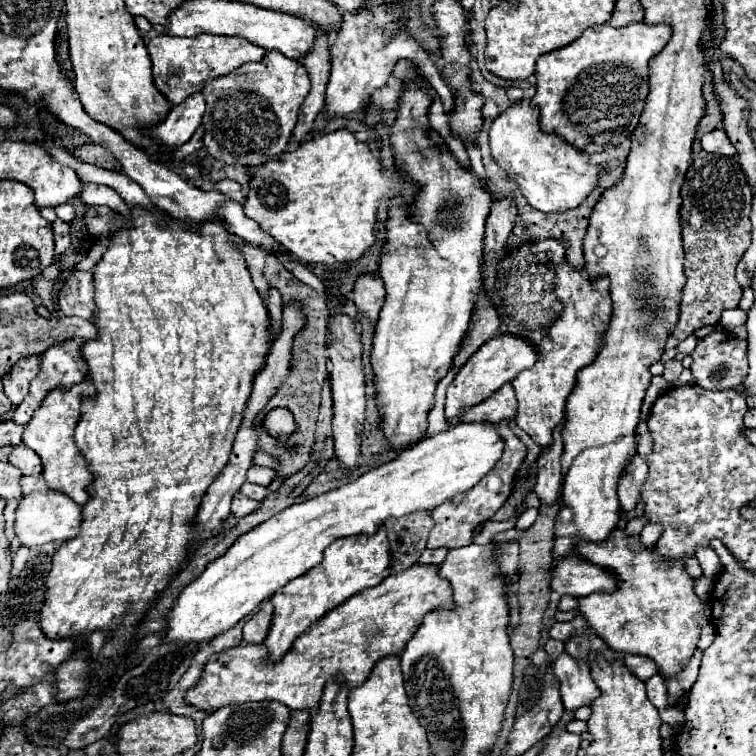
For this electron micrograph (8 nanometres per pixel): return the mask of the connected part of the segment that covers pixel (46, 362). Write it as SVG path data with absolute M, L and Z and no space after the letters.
M80 338L66 340L64 344L56 344L40 356L40 376L32 380L30 392L20 406L14 410L14 422L28 424L34 410L40 408L42 400L48 392L56 388L66 388L84 380L84 372L88 366L80 360Z

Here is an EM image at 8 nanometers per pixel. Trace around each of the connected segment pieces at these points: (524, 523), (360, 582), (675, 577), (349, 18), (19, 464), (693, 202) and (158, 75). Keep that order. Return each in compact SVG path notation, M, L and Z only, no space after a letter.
M533 507L527 508L518 518L516 527L525 531L535 522L537 515L538 509Z
M384 528L372 536L354 536L354 538L340 538L332 546L326 548L324 560L314 568L308 570L304 576L288 582L280 592L274 592L274 616L264 640L268 656L264 662L274 664L282 660L284 652L292 648L294 640L308 632L308 628L318 622L324 612L340 606L350 596L362 592L364 588L380 584L390 574L390 552L388 552L388 538Z
M614 530L602 544L580 540L576 550L584 560L612 568L612 572L620 576L620 590L608 596L580 598L578 610L590 628L614 652L646 656L656 662L664 680L676 678L696 650L700 628L706 626L712 616L710 602L694 594L692 578L686 574L684 564L660 568L656 556L652 556L652 548L642 548L638 538L628 536L624 530Z
M384 2L366 4L366 8L356 14L344 12L342 30L334 36L330 46L332 70L330 70L330 80L326 86L326 102L322 110L326 118L340 118L352 112L362 112L372 100L372 92L386 84L386 80L390 78L392 66L400 58L412 60L418 66L424 80L430 82L432 88L442 98L444 110L446 112L452 110L452 90L440 78L438 68L430 60L430 54L424 48L420 48L418 42L410 38L406 32L400 32L400 34L392 32L396 26L402 28L402 24L398 24L398 16L400 16L400 8L396 4L388 6Z
M16 446L12 450L8 462L12 462L16 468L20 468L24 476L40 476L40 472L42 472L40 458L26 446Z
M700 154L698 158L694 158L692 166L686 172L682 194L684 198L680 206L680 220L682 220L682 244L686 252L686 264L684 264L686 286L680 292L680 320L670 332L676 340L686 340L690 334L694 334L694 330L702 326L716 326L724 310L738 308L738 302L742 298L742 288L734 278L734 270L740 256L746 252L750 244L748 216L752 210L752 198L754 198L736 158L714 156L714 154Z
M198 34L194 38L178 38L178 36L156 36L148 42L148 54L154 64L154 84L168 98L170 104L180 104L190 94L200 92L204 82L216 76L230 74L234 68L246 62L258 62L264 58L266 50L248 42L242 36L214 36L214 34Z

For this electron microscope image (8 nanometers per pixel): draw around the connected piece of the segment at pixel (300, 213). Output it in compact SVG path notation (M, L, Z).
M336 130L314 136L312 140L302 142L296 150L274 156L272 160L266 160L262 166L258 166L248 184L244 214L256 220L260 228L280 242L298 262L342 264L362 258L362 254L374 244L376 214L382 200L400 196L404 204L412 204L416 194L418 186L404 180L398 166L384 168L368 144L358 142L350 130Z

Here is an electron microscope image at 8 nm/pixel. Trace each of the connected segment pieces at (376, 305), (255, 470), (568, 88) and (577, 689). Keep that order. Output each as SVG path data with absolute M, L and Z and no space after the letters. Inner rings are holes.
M364 274L356 280L352 300L358 308L360 318L368 318L372 324L378 322L378 312L386 300L384 284L378 274Z
M252 466L248 470L248 482L252 484L260 484L260 486L268 486L272 480L276 478L276 472L272 468L264 468L264 466Z
M640 22L624 28L614 28L610 24L590 26L566 48L540 56L536 60L536 94L530 100L540 108L540 130L562 136L584 154L604 152L630 138L648 96L648 60L668 44L670 34L672 28L668 24L648 26Z
M562 654L554 662L554 674L560 678L562 704L568 712L576 712L580 706L592 704L592 700L600 696L600 690L592 680L588 666L568 654Z

